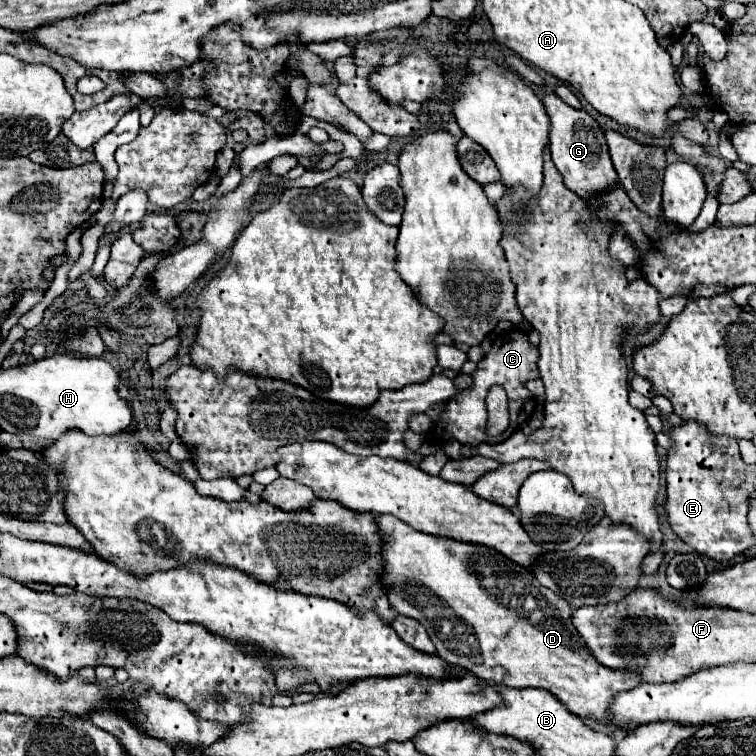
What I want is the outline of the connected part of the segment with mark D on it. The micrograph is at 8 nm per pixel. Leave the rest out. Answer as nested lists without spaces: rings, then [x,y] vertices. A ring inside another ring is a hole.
[[[377,514],[375,518],[385,540],[385,572],[381,576],[381,584],[387,588],[389,602],[399,614],[415,618],[425,626],[437,654],[447,664],[459,664],[485,682],[499,682],[511,688],[547,690],[555,694],[573,714],[601,724],[611,722],[609,706],[613,696],[643,682],[635,670],[611,670],[597,662],[571,622],[573,608],[569,602],[553,594],[549,588],[543,588],[527,568],[513,564],[487,546],[423,534],[393,516]]]

